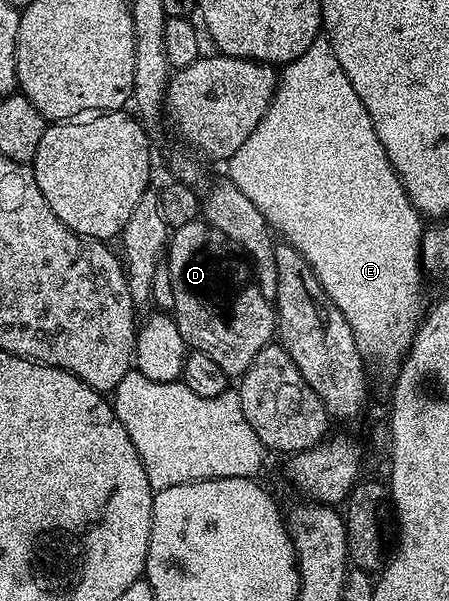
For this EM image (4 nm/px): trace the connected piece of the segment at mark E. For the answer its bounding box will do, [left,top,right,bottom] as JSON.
[225,36,425,366]

